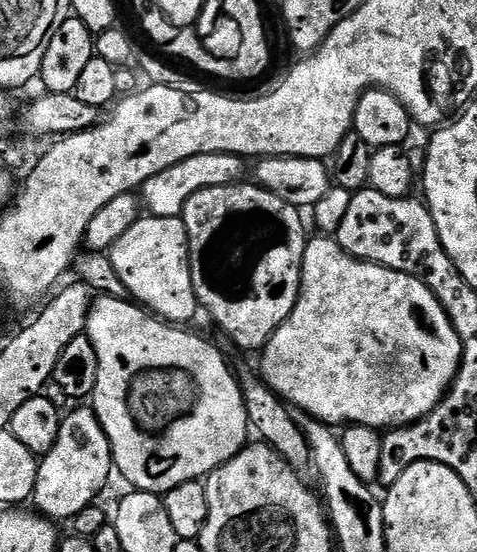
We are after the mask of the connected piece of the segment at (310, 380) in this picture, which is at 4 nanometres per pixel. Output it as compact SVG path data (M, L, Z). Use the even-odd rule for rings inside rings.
M310 236L305 242L301 286L299 287L299 299L295 303L295 311L291 311L291 315L282 323L279 331L275 331L275 335L271 335L265 348L260 350L260 376L281 401L288 403L294 410L301 409L297 411L300 411L304 416L314 417L315 420L330 427L362 425L378 431L388 431L401 429L404 425L414 425L416 421L427 416L443 400L453 386L457 372L461 370L461 340L447 315L447 311L441 306L437 296L419 279L382 265L376 265L373 261L360 261L358 257L349 254L332 236L316 236Z

